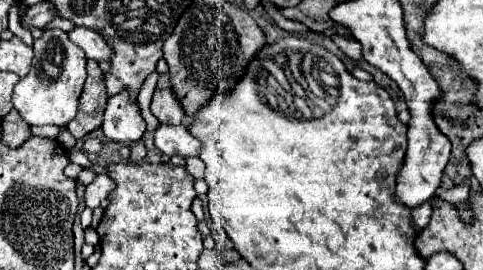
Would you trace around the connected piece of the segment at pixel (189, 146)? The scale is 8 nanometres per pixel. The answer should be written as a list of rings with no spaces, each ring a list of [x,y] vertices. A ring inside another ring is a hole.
[[[160,124],[160,128],[154,134],[154,144],[162,154],[166,154],[170,158],[172,156],[184,156],[184,158],[200,156],[200,150],[202,150],[200,140],[196,140],[190,134],[188,126],[184,126],[184,124],[180,124],[180,126]]]

